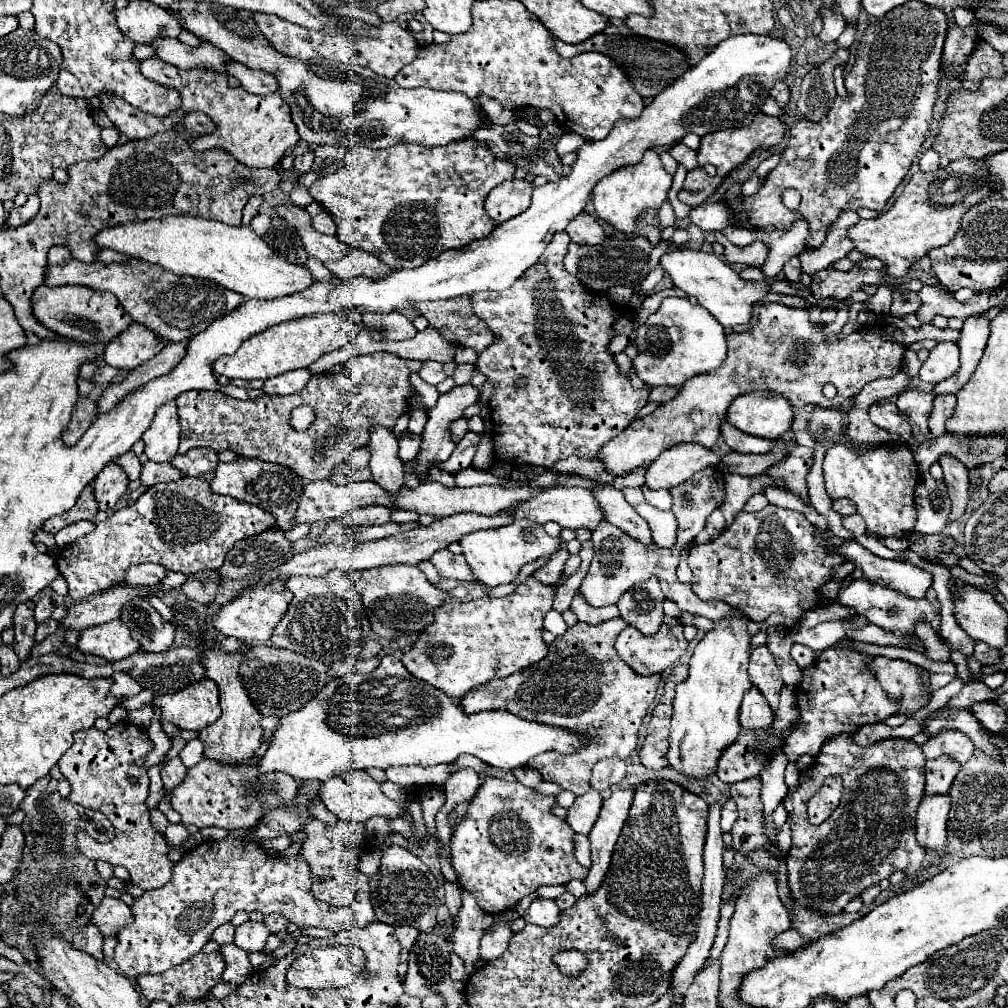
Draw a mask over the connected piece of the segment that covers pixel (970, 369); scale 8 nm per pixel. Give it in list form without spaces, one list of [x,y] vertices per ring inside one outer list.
[[[973,315],[973,317],[965,319],[965,325],[961,329],[961,337],[957,341],[957,347],[961,351],[961,367],[951,379],[937,383],[933,387],[933,395],[943,395],[943,393],[955,395],[967,385],[967,381],[975,373],[977,363],[983,355],[983,349],[987,345],[987,337],[989,337],[989,319],[981,319],[981,315]]]

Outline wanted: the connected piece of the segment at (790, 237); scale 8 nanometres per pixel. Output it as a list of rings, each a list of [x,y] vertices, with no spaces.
[[[805,217],[795,219],[791,231],[775,229],[775,231],[761,231],[759,235],[755,235],[767,241],[767,247],[771,249],[767,263],[761,267],[761,271],[767,277],[775,277],[791,257],[799,255],[805,249],[807,235],[809,235],[809,223]]]

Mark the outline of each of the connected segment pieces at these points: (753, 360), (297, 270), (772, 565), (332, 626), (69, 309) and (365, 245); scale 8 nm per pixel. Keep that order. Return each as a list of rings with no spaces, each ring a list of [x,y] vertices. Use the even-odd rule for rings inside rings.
[[[763,303],[759,307],[759,321],[753,329],[727,335],[727,359],[719,371],[683,383],[669,403],[663,403],[651,415],[633,421],[623,433],[603,445],[599,457],[605,461],[609,473],[627,475],[637,467],[647,467],[665,449],[681,441],[695,441],[711,449],[721,435],[719,425],[725,419],[731,401],[757,389],[779,391],[793,407],[839,407],[843,401],[853,399],[867,383],[901,371],[905,347],[893,339],[883,339],[883,333],[883,325],[865,325],[847,337],[827,337],[825,325],[811,323],[807,309],[787,307],[783,303]],[[825,383],[837,387],[833,399],[823,395]]]
[[[171,215],[151,221],[121,223],[117,227],[101,229],[95,235],[95,245],[159,265],[175,275],[211,279],[247,299],[275,299],[277,295],[291,295],[313,283],[307,267],[287,263],[277,255],[273,257],[273,251],[251,231],[251,227],[233,227],[201,217]]]
[[[767,505],[765,509],[755,513],[739,511],[727,531],[723,531],[711,543],[695,547],[689,555],[689,567],[693,571],[693,593],[699,599],[725,601],[731,607],[741,609],[751,621],[763,621],[771,613],[779,611],[787,617],[787,629],[791,629],[795,619],[803,617],[805,611],[825,603],[819,597],[819,587],[831,579],[831,569],[839,563],[843,563],[839,555],[827,555],[827,551],[823,551],[823,547],[815,543],[815,535],[811,535],[811,523],[803,513],[777,505]]]
[[[335,569],[323,577],[291,577],[287,581],[287,589],[293,593],[293,601],[289,603],[289,611],[285,613],[285,617],[279,621],[279,625],[275,627],[275,631],[271,635],[273,645],[277,645],[281,649],[289,647],[301,655],[307,655],[307,657],[319,659],[319,661],[327,661],[327,663],[335,663],[345,657],[357,657],[361,653],[363,645],[371,637],[371,627],[369,627],[369,619],[365,615],[361,597],[359,597],[359,593],[355,593],[353,583],[347,573]]]
[[[39,285],[31,297],[31,309],[33,317],[39,323],[43,323],[43,327],[47,327],[49,331],[85,343],[97,343],[97,341],[109,343],[115,335],[125,331],[127,325],[133,321],[127,315],[127,311],[119,305],[115,295],[93,291],[83,285],[61,285],[61,287]]]
[[[471,139],[439,147],[423,147],[417,143],[399,143],[387,149],[353,147],[353,151],[345,155],[343,167],[319,177],[309,187],[309,193],[333,215],[339,229],[337,237],[343,239],[343,243],[377,255],[379,261],[391,269],[419,267],[419,263],[425,263],[447,249],[465,247],[491,233],[493,223],[483,209],[485,199],[499,183],[513,179],[515,167],[511,163],[497,161],[491,151],[487,153],[485,149],[487,147],[479,147],[479,143]]]

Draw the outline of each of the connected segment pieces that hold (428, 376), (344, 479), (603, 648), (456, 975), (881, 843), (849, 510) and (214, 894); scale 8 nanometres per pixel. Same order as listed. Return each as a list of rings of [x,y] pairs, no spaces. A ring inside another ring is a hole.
[[[423,361],[423,369],[419,371],[419,377],[421,377],[425,383],[439,385],[447,375],[443,373],[443,365],[441,365],[441,363],[437,363],[437,361]]]
[[[339,463],[335,465],[329,481],[335,485],[347,485],[351,481],[367,481],[371,479],[371,469],[369,467],[361,467],[361,469],[351,469],[347,463]]]
[[[621,617],[603,621],[599,625],[577,623],[549,645],[549,655],[539,663],[519,671],[507,679],[487,681],[467,697],[461,699],[461,707],[467,713],[505,707],[507,711],[541,723],[557,723],[561,727],[575,727],[575,731],[597,731],[599,739],[579,755],[555,755],[547,751],[527,763],[527,767],[539,769],[545,781],[559,783],[575,795],[585,795],[591,789],[589,777],[597,761],[607,757],[627,759],[637,749],[641,750],[651,720],[650,706],[654,703],[661,675],[635,675],[627,663],[615,651],[615,639],[627,623]]]
[[[451,953],[451,979],[463,979],[465,977],[465,963],[461,957]]]
[[[853,734],[833,735],[825,741],[813,765],[801,773],[801,785],[797,789],[791,789],[783,799],[787,813],[793,817],[793,845],[785,859],[789,871],[789,889],[793,897],[801,901],[801,905],[809,905],[811,909],[823,913],[839,913],[851,899],[861,895],[863,889],[877,885],[893,871],[903,869],[907,875],[911,875],[921,867],[925,851],[915,839],[915,813],[925,787],[923,767],[925,755],[921,751],[921,745],[911,739],[883,739],[875,741],[869,747],[855,744]],[[831,775],[839,775],[843,779],[845,795],[825,823],[821,823],[819,827],[811,827],[807,823],[807,801]]]
[[[837,499],[837,501],[833,501],[833,507],[835,507],[835,511],[839,515],[853,515],[853,513],[857,513],[857,507],[849,499]]]
[[[235,837],[203,841],[175,863],[169,883],[145,891],[135,901],[131,907],[135,921],[117,935],[115,963],[131,979],[143,973],[163,973],[199,953],[215,927],[231,921],[235,911],[281,913],[299,927],[313,925],[333,933],[375,921],[369,878],[360,871],[353,885],[339,885],[335,893],[321,899],[311,893],[311,885],[311,869],[301,855],[271,857],[255,841]]]

